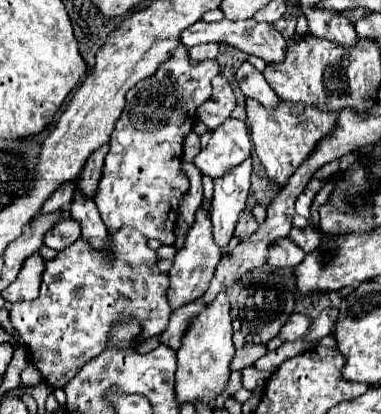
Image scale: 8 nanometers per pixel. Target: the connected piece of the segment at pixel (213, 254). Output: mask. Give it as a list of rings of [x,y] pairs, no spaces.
[[[199,209],[193,227],[187,233],[187,239],[181,247],[181,253],[177,253],[175,263],[169,271],[169,289],[167,289],[167,299],[171,299],[171,311],[177,311],[181,305],[187,305],[195,299],[199,299],[211,281],[211,275],[217,267],[221,259],[221,249],[215,245],[213,241],[213,233],[211,233],[211,219],[209,219],[209,211],[207,209]]]

